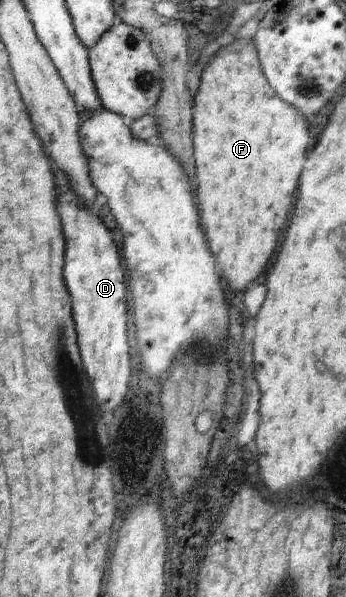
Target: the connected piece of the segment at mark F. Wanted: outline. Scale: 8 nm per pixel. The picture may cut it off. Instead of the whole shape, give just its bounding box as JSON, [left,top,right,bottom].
[193,38,310,293]

